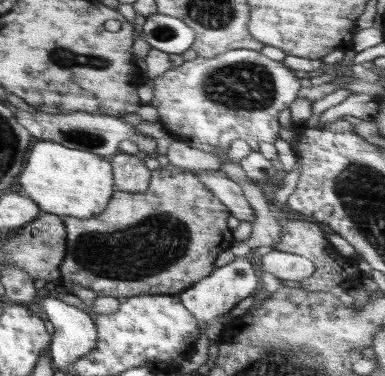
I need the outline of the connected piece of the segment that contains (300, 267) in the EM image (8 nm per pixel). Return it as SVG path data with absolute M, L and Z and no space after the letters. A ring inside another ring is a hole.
M272 250L261 258L261 267L281 280L301 282L313 274L314 263L293 253Z

